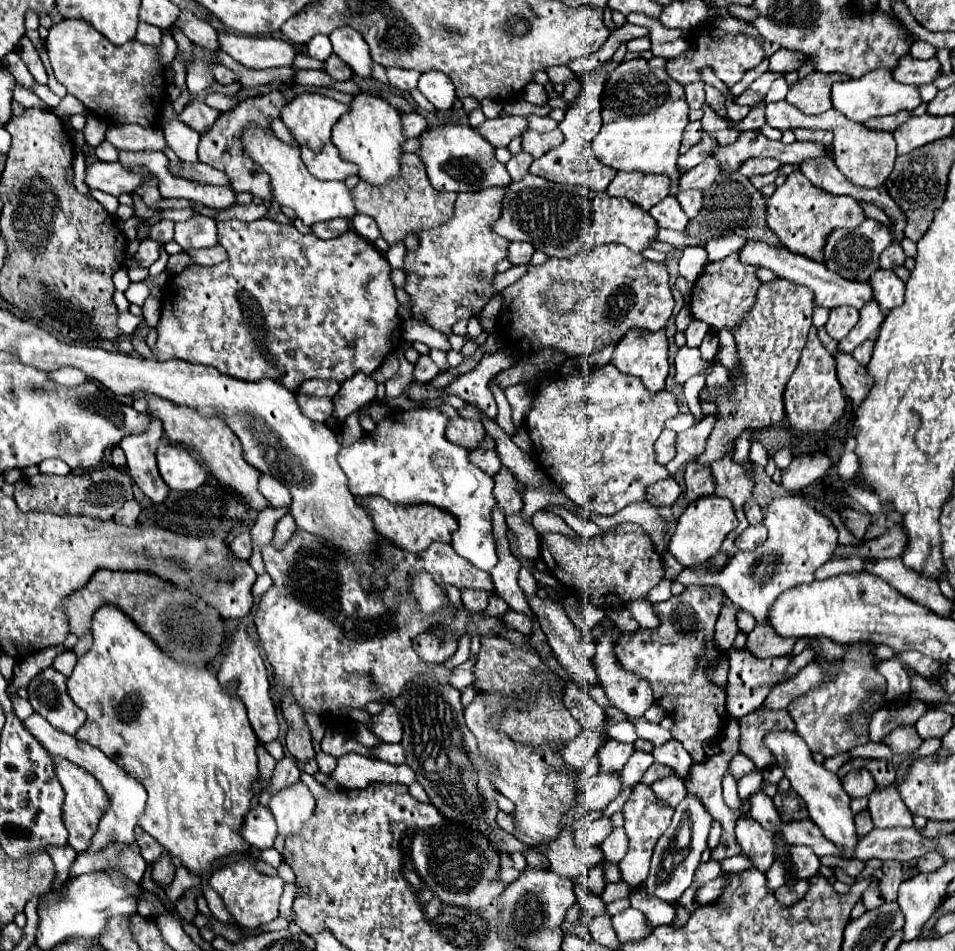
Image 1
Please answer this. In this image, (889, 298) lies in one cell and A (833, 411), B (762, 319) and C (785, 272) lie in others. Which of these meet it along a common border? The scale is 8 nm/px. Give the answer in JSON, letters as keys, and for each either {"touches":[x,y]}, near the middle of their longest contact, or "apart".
{"A":"apart","B":"apart","C":{"touches":[871,288]}}

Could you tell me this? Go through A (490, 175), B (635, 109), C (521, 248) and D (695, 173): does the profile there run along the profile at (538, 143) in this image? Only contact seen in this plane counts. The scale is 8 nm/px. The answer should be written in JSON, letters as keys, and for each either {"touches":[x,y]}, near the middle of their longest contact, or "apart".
{"A":"apart","B":"apart","C":"apart","D":"apart"}

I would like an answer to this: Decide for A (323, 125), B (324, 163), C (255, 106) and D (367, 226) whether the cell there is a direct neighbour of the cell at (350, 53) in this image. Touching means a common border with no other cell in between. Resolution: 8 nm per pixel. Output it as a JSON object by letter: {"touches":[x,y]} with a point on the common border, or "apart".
{"A":"apart","B":"apart","C":"apart","D":"apart"}

